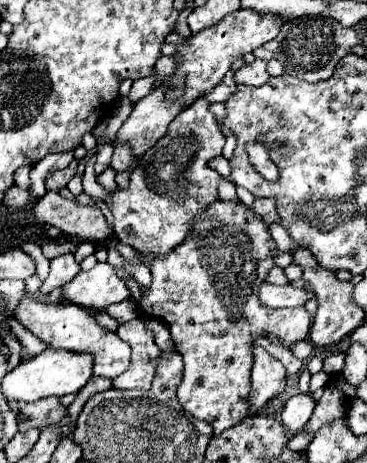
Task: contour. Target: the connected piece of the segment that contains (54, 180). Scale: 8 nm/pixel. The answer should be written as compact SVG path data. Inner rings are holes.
M73 160L65 170L61 172L55 172L47 178L47 190L61 190L61 188L67 188L67 182L77 174L77 162Z

